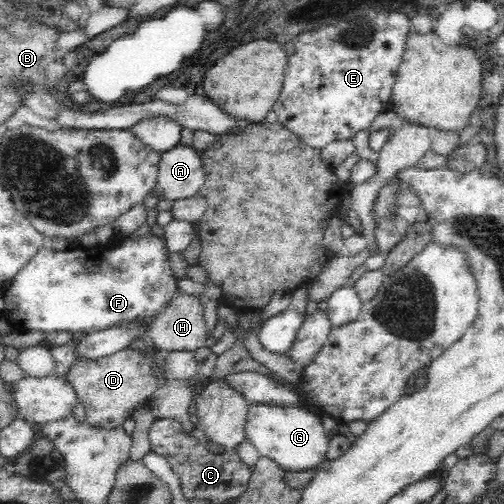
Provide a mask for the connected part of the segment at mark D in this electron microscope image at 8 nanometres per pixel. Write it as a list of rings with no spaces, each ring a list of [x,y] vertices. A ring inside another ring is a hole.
[[[130,348],[95,361],[76,359],[67,374],[67,381],[74,389],[77,400],[84,406],[87,421],[98,427],[112,427],[125,421],[128,414],[145,406],[159,387],[142,353]]]

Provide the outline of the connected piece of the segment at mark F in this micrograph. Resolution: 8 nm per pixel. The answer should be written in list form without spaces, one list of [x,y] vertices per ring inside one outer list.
[[[152,233],[131,238],[131,236],[113,236],[98,248],[82,248],[74,244],[66,251],[58,252],[49,242],[38,248],[37,254],[26,262],[26,265],[12,278],[10,288],[3,297],[6,302],[3,316],[9,320],[14,330],[20,332],[36,331],[43,333],[66,332],[76,334],[96,334],[102,330],[121,328],[133,332],[133,341],[142,340],[144,334],[150,335],[154,319],[161,315],[178,296],[178,278],[172,271],[170,256],[160,236]]]

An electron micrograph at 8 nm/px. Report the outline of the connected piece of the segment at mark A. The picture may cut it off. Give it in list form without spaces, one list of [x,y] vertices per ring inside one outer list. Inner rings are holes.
[[[178,142],[170,150],[161,153],[161,161],[157,172],[156,193],[164,193],[165,199],[176,201],[197,195],[205,181],[205,170],[201,161],[201,153],[193,147],[193,143]]]

